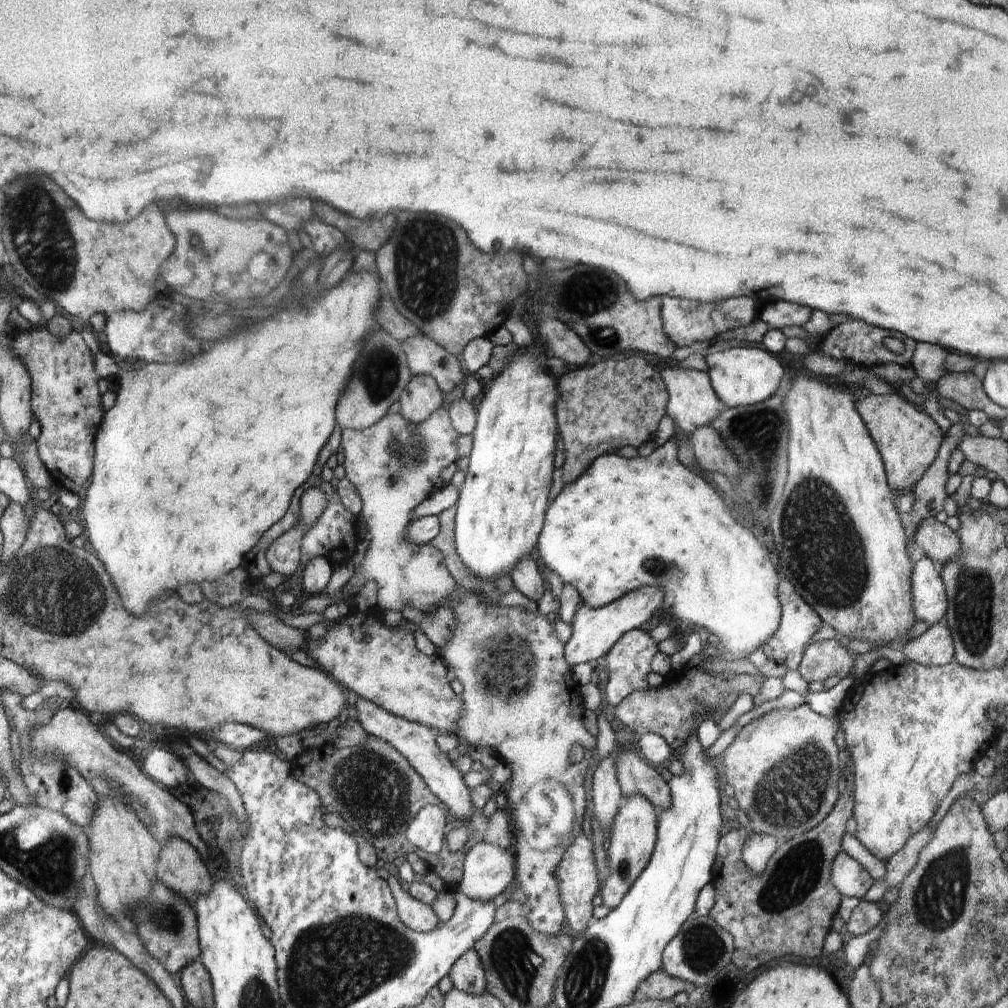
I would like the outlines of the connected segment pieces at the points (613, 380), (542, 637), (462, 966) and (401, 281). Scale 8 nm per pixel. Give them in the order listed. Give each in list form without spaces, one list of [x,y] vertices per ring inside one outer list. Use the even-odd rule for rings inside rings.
[[[614,356],[597,364],[569,368],[556,382],[560,392],[557,417],[565,456],[561,468],[566,485],[576,481],[601,454],[615,453],[616,448],[627,444],[638,449],[648,442],[658,428],[658,406],[669,402],[662,378],[642,356]]]
[[[460,588],[441,606],[449,606],[458,621],[452,640],[438,649],[439,656],[446,659],[447,665],[454,669],[456,679],[464,687],[461,699],[465,713],[457,722],[455,735],[468,745],[496,749],[499,760],[510,768],[512,781],[505,789],[508,804],[514,810],[515,833],[521,841],[515,856],[516,880],[528,896],[522,906],[534,930],[545,935],[555,935],[560,932],[565,917],[555,870],[565,856],[567,845],[575,841],[586,824],[583,818],[587,804],[587,798],[584,798],[584,776],[587,775],[588,762],[596,742],[582,724],[583,694],[580,694],[579,684],[572,682],[570,712],[570,666],[566,664],[565,645],[556,637],[554,625],[546,620],[546,616],[538,614],[538,611],[533,614],[517,607],[494,605],[482,596],[466,594]],[[575,743],[584,748],[584,757],[580,762],[570,760],[570,749]]]
[[[472,948],[449,972],[453,987],[471,995],[484,995],[488,990],[488,979],[485,977],[485,967],[477,950]]]
[[[398,212],[394,234],[376,252],[376,264],[382,288],[390,296],[400,314],[404,314],[428,338],[460,357],[462,348],[477,338],[490,339],[498,326],[511,317],[510,304],[526,290],[528,276],[522,270],[522,256],[518,252],[480,252],[466,236],[466,232],[448,218],[436,214]]]

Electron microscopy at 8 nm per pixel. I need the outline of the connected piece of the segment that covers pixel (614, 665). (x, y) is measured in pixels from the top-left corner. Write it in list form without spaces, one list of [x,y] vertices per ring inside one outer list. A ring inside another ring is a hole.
[[[638,629],[631,630],[624,634],[613,648],[605,654],[605,675],[608,677],[608,684],[606,684],[605,688],[605,705],[607,708],[617,707],[630,693],[650,688],[648,684],[648,674],[650,674],[652,656],[654,656],[656,652],[658,652],[658,644],[656,644],[656,640],[650,635],[650,632],[644,632],[644,630]]]

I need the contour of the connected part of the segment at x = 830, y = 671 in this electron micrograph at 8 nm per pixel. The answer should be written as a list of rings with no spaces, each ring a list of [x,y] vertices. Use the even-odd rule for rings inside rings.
[[[836,639],[817,641],[805,648],[796,670],[806,684],[824,682],[830,677],[844,678],[850,674],[856,656],[852,656]]]

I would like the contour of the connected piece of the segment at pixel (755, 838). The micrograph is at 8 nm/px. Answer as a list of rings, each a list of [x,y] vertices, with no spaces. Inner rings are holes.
[[[749,832],[749,838],[742,849],[742,858],[756,874],[760,874],[779,843],[775,836]]]

